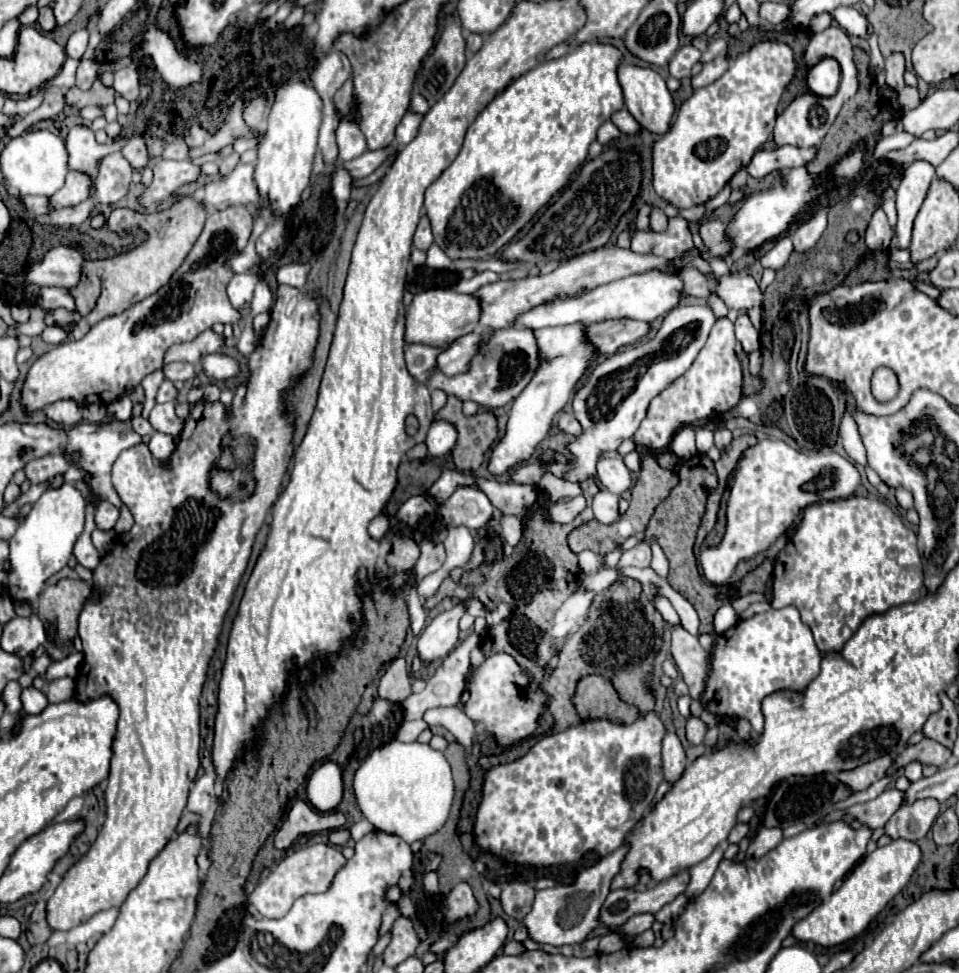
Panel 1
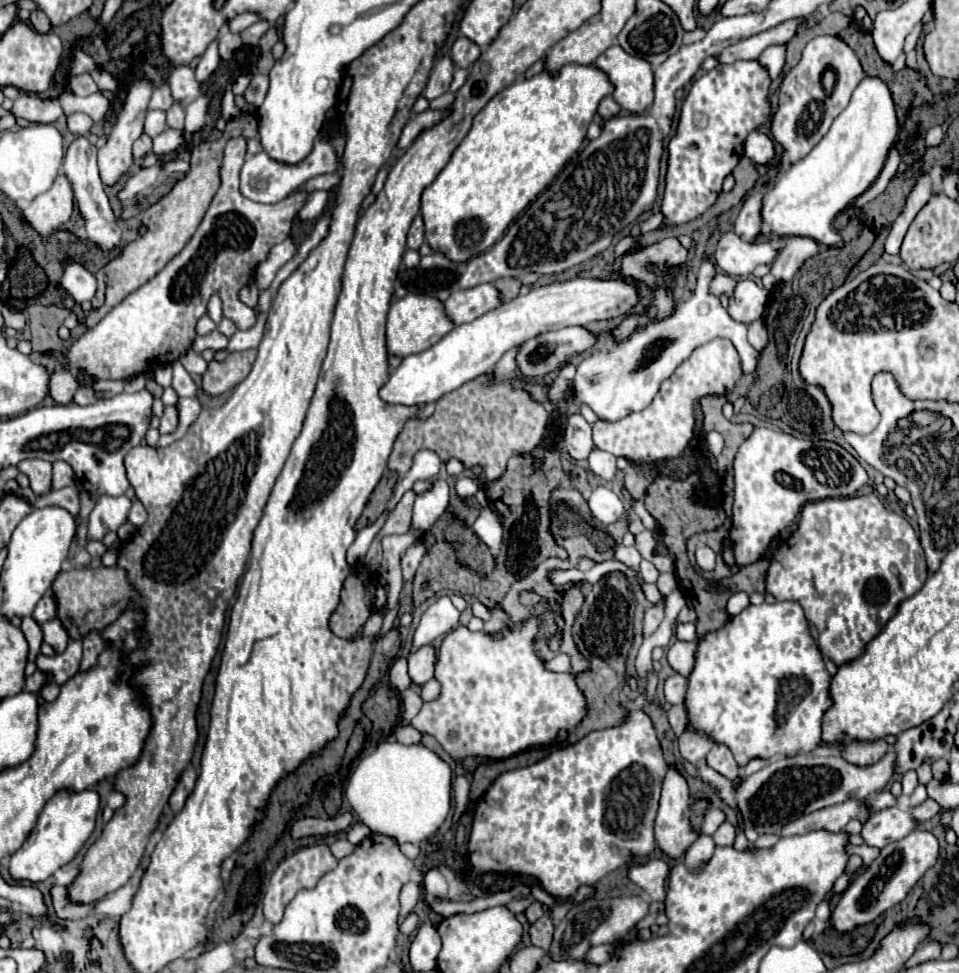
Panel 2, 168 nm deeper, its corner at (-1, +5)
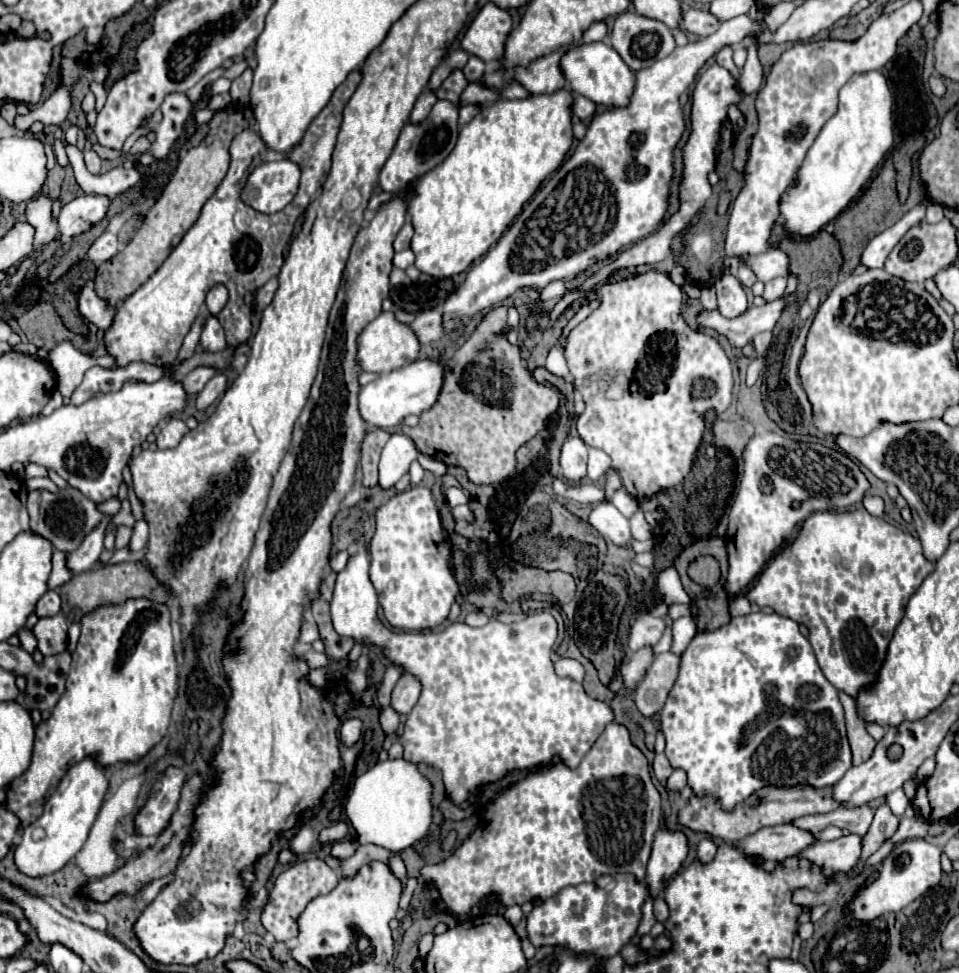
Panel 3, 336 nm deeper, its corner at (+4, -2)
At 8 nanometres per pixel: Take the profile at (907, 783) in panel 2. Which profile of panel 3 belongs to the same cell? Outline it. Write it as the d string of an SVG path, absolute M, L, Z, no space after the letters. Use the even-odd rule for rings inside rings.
M898 789L898 791L890 793L886 803L888 803L888 807L892 809L892 813L894 813L896 817L902 817L902 815L904 815L904 811L906 811L906 807L908 807L908 799L906 799L906 795L904 795L904 791L902 791L902 789Z

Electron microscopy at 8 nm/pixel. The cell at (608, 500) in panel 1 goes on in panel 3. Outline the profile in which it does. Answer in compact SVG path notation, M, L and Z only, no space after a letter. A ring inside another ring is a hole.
M612 503L596 505L588 521L606 541L612 541L616 547L630 547L630 523Z

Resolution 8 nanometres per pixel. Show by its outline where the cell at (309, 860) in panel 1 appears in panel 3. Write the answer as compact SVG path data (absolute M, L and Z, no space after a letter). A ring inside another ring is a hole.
M308 859L308 861L298 861L298 863L290 865L282 875L278 875L274 889L270 891L270 899L262 913L262 925L266 927L268 933L272 933L276 937L276 941L287 941L285 944L289 949L295 948L298 945L296 937L298 935L298 917L302 915L302 911L314 897L330 893L338 885L338 881L340 881L338 873L332 867L328 867L322 859Z

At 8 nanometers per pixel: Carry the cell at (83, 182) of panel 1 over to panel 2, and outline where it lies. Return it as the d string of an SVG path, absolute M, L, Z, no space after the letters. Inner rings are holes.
M65 174L57 176L53 188L37 196L25 210L23 218L41 234L47 236L69 222L75 208L75 194Z

